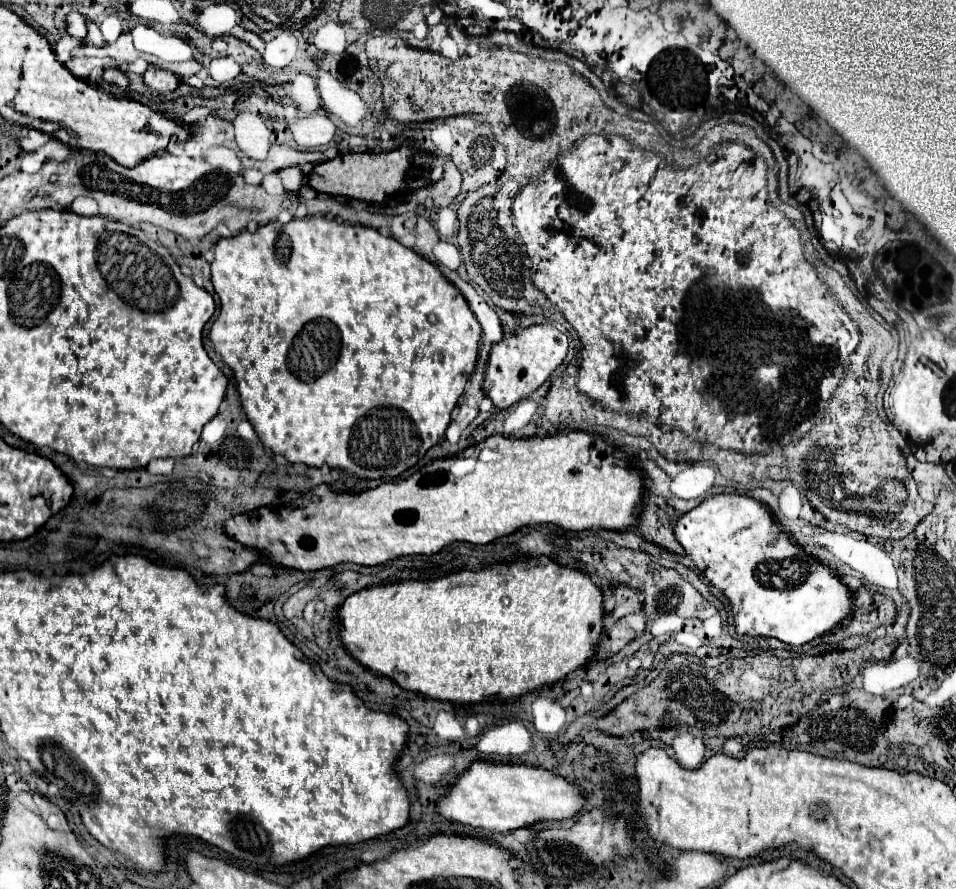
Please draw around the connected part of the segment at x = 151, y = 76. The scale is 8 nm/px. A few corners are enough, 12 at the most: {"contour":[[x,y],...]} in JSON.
{"contour":[[148,67],[144,83],[156,93],[168,93],[180,79],[170,71]]}

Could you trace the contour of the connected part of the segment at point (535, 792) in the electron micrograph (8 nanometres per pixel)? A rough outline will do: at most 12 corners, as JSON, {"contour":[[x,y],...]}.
{"contour":[[472,761],[436,811],[506,833],[562,821],[582,791],[542,767]]}

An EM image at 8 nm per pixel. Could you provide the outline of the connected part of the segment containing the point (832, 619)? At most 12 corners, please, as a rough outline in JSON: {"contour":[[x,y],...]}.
{"contour":[[728,493],[676,539],[730,599],[738,635],[800,647],[854,591]]}

